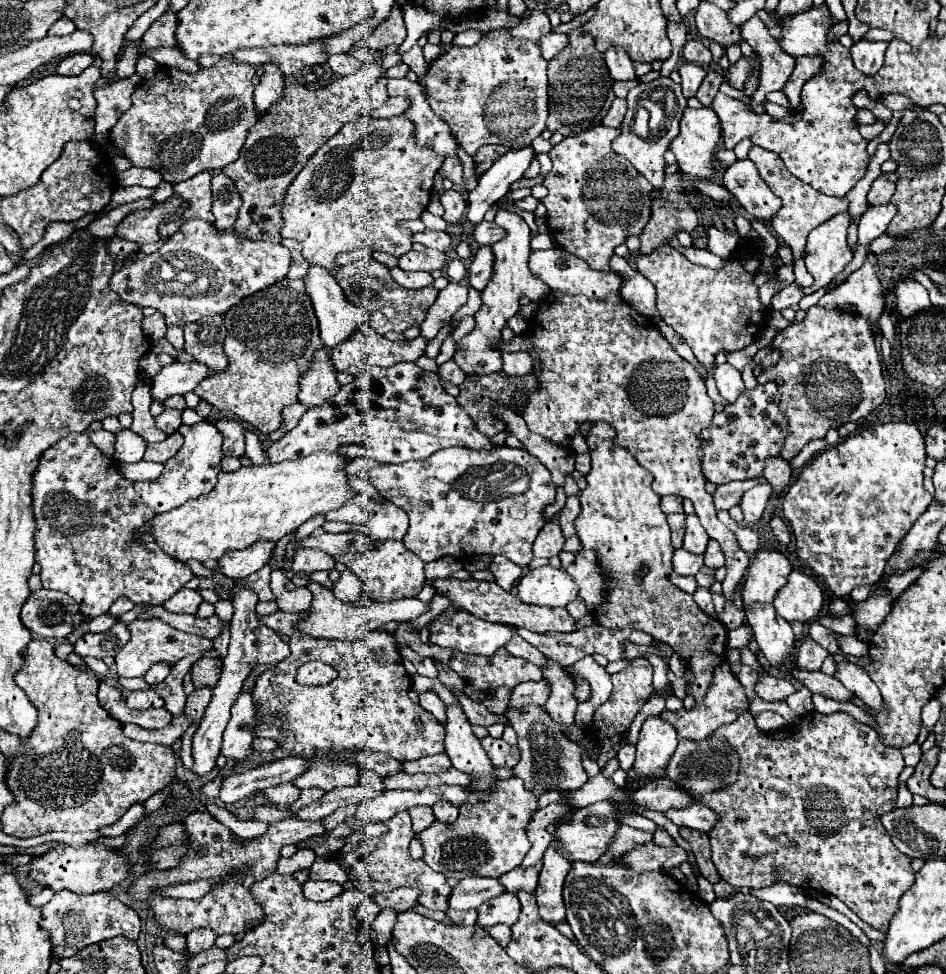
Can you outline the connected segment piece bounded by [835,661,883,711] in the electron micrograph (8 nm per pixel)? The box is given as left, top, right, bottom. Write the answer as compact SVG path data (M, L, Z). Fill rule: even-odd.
M841 661L837 663L837 671L835 671L835 677L859 699L865 701L865 705L873 707L873 709L883 709L883 699L881 699L881 693L877 689L877 685L871 681L871 677L867 677L867 673L851 663L851 661Z

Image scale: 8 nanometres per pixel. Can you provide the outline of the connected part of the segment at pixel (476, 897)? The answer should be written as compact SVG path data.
M467 877L459 881L459 885L453 889L449 897L451 909L475 909L487 899L493 899L495 895L503 893L505 887L499 883L499 879L491 877Z

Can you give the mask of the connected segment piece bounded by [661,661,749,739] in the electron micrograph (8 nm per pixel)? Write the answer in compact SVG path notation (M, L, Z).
M723 661L719 667L715 667L715 675L711 679L711 687L705 695L703 701L695 703L691 709L679 709L679 711L665 711L661 713L661 717L665 721L669 721L679 737L687 737L687 739L707 739L713 731L717 731L721 725L727 725L727 723L733 723L743 711L749 711L749 699L743 691L743 685L735 679L735 675L731 673L729 669L729 663Z

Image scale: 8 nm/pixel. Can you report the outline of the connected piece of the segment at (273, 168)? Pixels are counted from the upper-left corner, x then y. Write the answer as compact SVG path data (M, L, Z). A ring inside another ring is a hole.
M377 51L371 63L361 67L349 77L337 77L325 87L303 87L289 83L283 89L283 99L259 117L259 121L247 131L247 141L239 153L239 159L223 167L223 173L235 183L243 205L233 229L247 239L265 239L281 243L281 205L287 187L295 181L295 175L305 167L307 159L327 143L345 123L361 117L361 103L367 93L367 83L375 83L385 75L381 63L385 53Z

